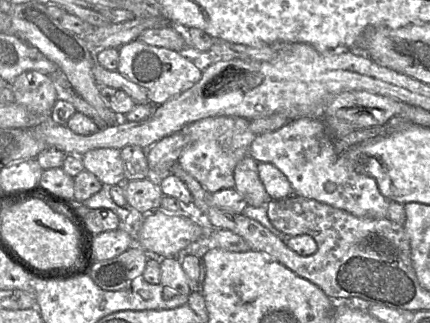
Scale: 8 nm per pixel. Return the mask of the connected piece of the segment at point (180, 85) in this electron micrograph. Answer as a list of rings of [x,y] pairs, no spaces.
[[[135,40],[119,48],[118,72],[144,88],[148,100],[159,106],[192,87],[202,76],[203,68],[191,58],[167,48],[148,45]]]

